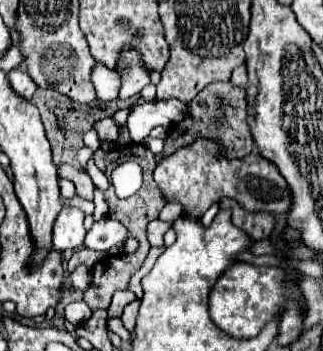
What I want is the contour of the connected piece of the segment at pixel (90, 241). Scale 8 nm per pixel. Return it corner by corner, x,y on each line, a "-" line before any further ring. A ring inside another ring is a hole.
102,217
88,231
84,245
94,251
108,251
116,245
126,243
126,239
128,239
128,229
120,221
114,221
110,217

